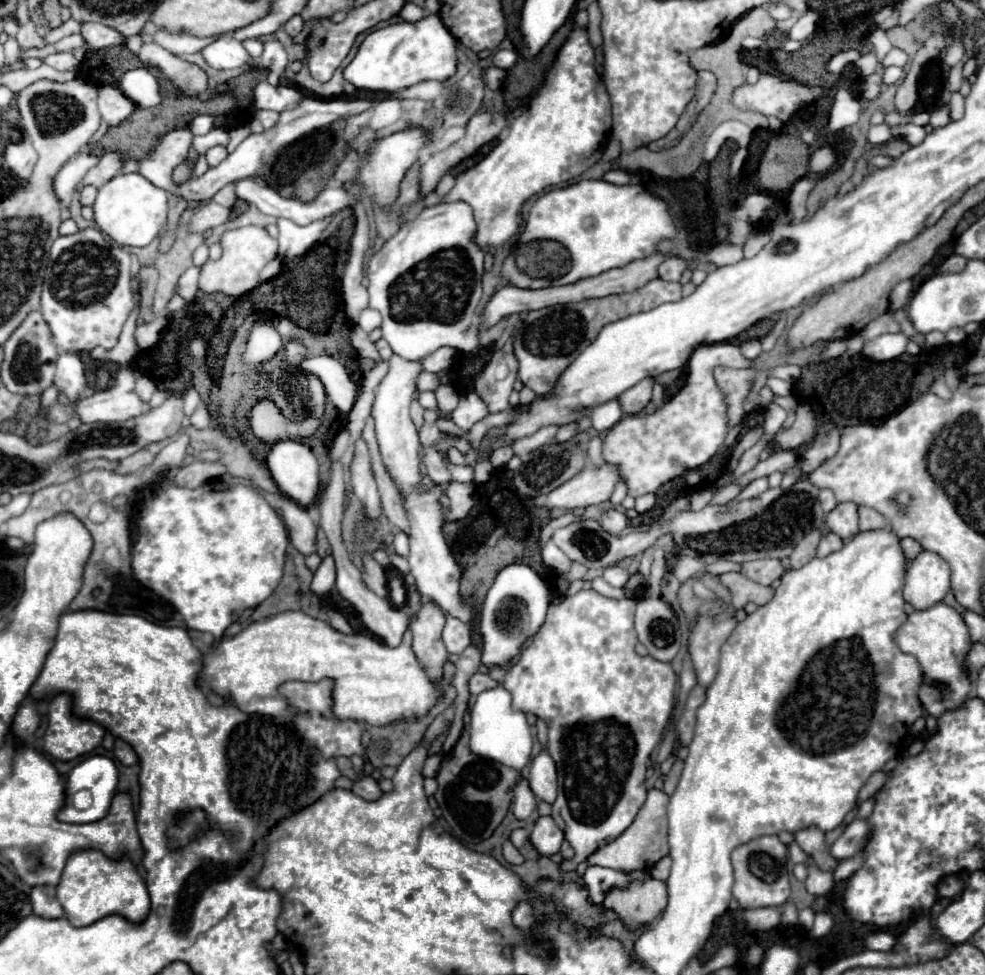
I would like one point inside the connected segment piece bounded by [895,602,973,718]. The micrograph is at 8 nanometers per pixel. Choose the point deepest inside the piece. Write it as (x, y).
(926, 635)

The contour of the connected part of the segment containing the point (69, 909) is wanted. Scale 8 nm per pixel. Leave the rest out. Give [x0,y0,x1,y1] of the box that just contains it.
[57,850,151,926]

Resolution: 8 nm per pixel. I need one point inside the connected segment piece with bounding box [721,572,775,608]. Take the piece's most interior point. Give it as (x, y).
(743, 590)

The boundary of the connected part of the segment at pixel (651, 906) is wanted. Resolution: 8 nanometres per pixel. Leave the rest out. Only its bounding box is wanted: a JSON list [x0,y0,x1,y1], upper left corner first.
[603,878,665,928]

